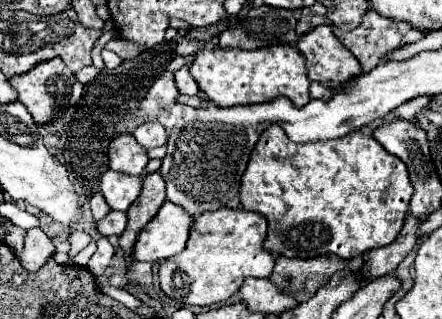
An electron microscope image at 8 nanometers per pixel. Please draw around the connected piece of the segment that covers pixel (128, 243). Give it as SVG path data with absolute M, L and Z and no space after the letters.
M159 172L149 174L143 178L143 190L141 196L131 204L131 208L127 210L129 222L125 232L119 236L119 248L125 254L133 252L133 246L137 242L139 232L143 230L143 226L147 222L153 220L153 216L159 212L159 208L165 202L165 182L161 178Z

